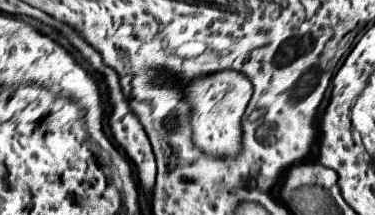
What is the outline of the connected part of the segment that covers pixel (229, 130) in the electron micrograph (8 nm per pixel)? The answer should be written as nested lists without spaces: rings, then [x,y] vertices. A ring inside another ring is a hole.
[[[232,69],[216,71],[210,75],[200,75],[192,81],[188,81],[184,87],[182,83],[172,77],[166,71],[158,71],[154,77],[158,85],[164,85],[170,81],[174,89],[184,89],[186,103],[190,107],[190,125],[192,125],[192,143],[196,149],[200,149],[204,155],[214,159],[230,159],[242,153],[242,129],[240,121],[244,115],[244,109],[252,97],[252,85],[250,81]]]

